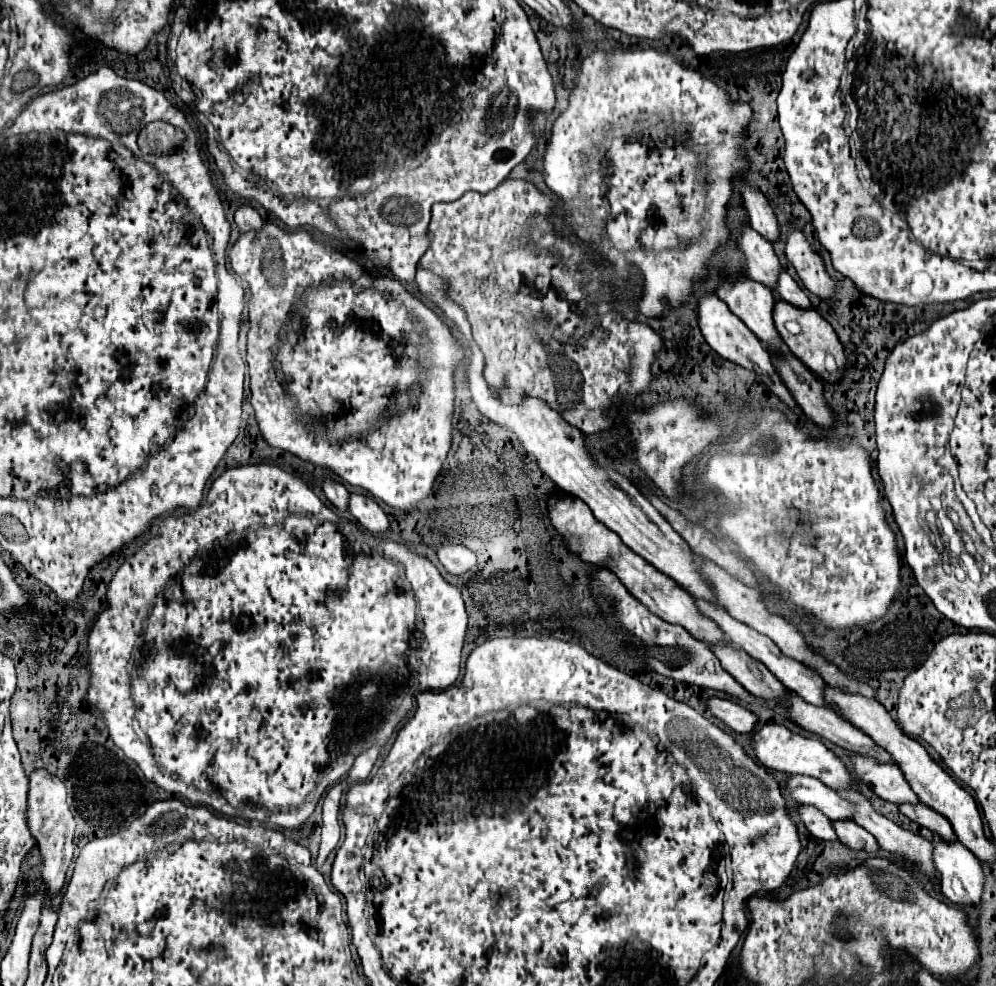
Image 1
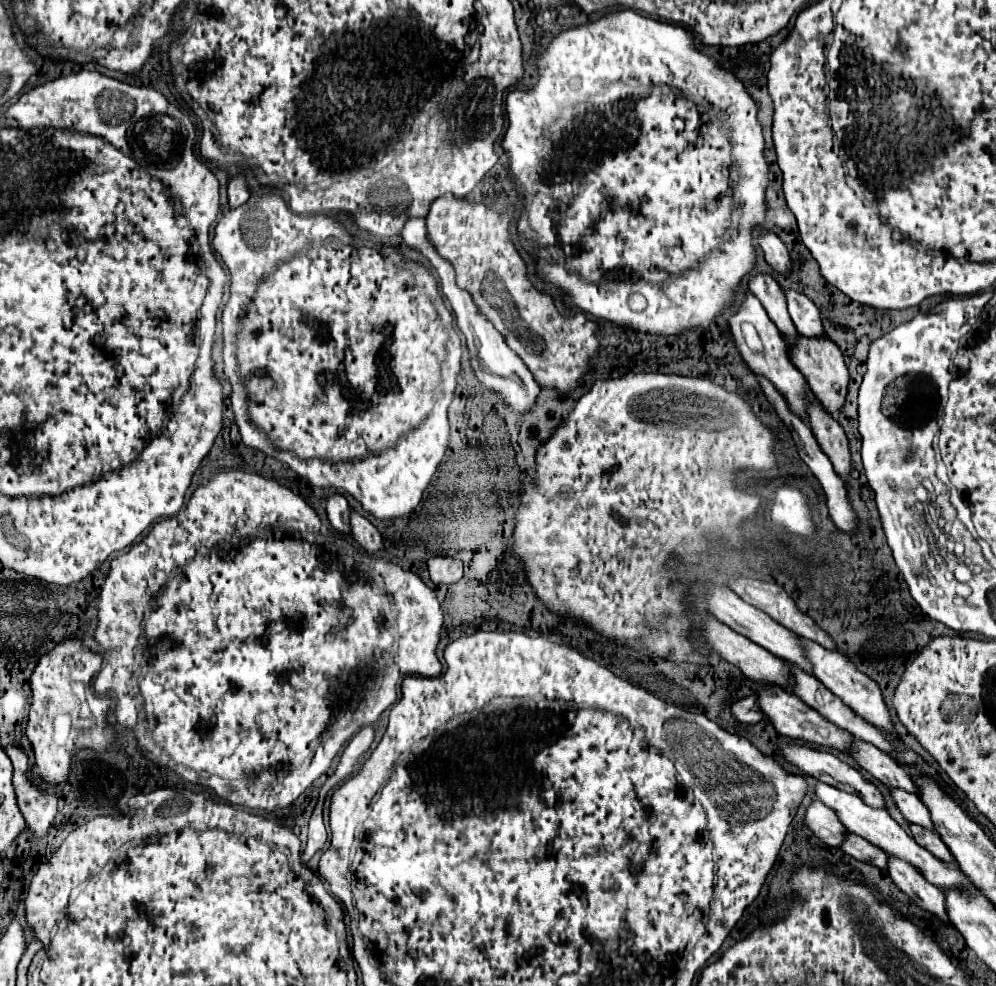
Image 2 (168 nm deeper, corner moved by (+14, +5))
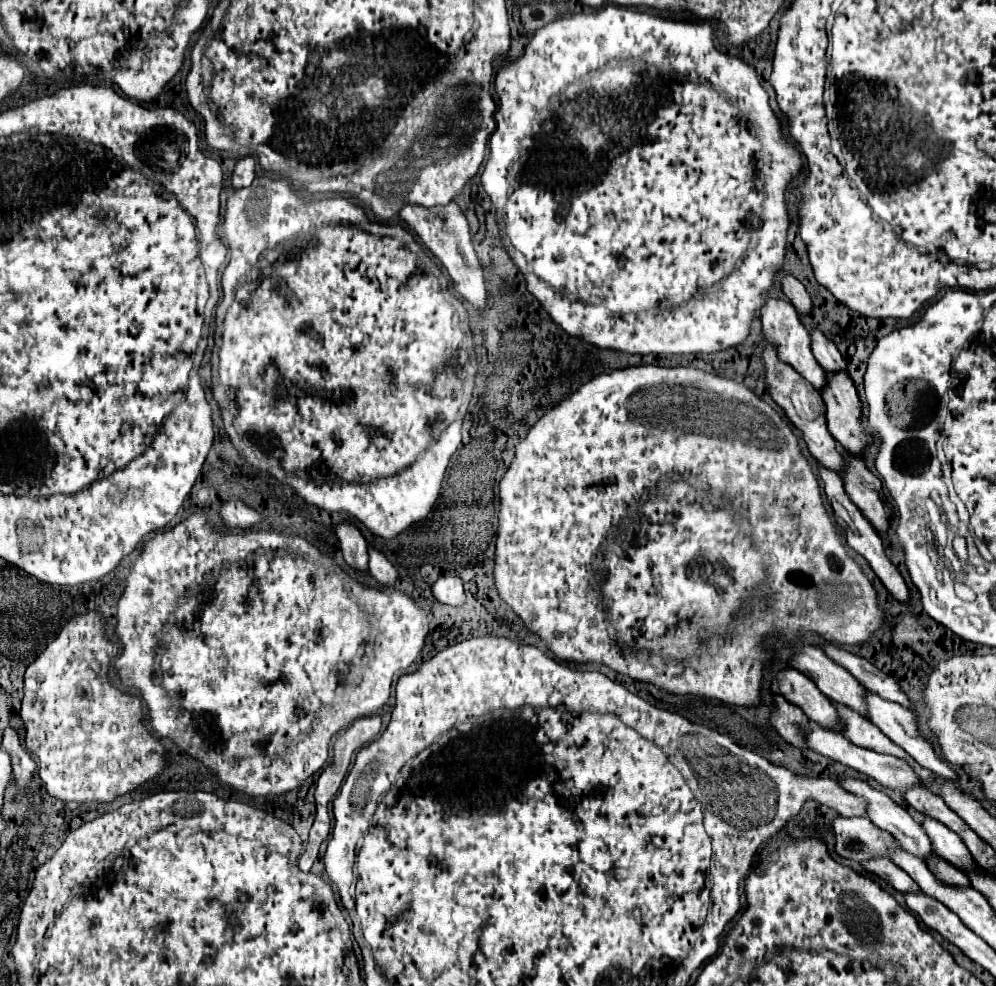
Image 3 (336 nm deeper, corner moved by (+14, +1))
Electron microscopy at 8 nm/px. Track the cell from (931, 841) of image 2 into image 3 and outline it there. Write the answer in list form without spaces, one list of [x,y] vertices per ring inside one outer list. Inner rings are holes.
[[[934,853],[928,857],[928,867],[930,867],[932,873],[934,873],[940,881],[944,881],[944,883],[950,883],[950,885],[970,885],[970,883],[968,883],[968,877],[966,877],[960,869],[956,869],[952,863],[940,859],[940,857],[934,855]]]

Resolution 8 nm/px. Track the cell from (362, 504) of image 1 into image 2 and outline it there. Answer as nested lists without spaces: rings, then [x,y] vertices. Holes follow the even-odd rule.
[[[352,511],[350,517],[352,523],[352,537],[358,541],[358,545],[362,545],[370,555],[378,553],[384,545],[382,545],[382,537],[378,533],[378,529],[362,515],[358,515],[356,511]]]

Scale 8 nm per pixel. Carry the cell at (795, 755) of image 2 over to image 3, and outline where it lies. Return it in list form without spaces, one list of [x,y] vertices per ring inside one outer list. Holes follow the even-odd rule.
[[[838,775],[838,783],[840,783],[848,793],[852,793],[852,795],[864,799],[864,801],[866,801],[866,807],[868,807],[868,817],[870,817],[870,821],[872,821],[876,827],[888,831],[896,841],[900,841],[900,845],[902,845],[904,849],[908,849],[910,853],[914,853],[914,855],[920,857],[920,859],[926,859],[926,857],[932,853],[930,839],[928,839],[928,835],[922,831],[922,827],[908,815],[908,811],[906,811],[904,807],[900,807],[898,803],[894,803],[886,793],[882,793],[880,789],[868,785],[868,783],[862,781],[862,779],[854,779],[854,777],[842,777],[842,775]]]

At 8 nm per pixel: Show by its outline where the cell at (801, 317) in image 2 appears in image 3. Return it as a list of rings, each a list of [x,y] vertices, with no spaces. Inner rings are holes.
[[[812,329],[810,331],[810,347],[812,353],[816,357],[816,361],[826,369],[826,371],[840,371],[846,369],[846,361],[840,355],[840,351],[836,349],[836,345],[832,341],[828,341],[828,337],[824,337],[824,333],[820,333],[820,329]]]

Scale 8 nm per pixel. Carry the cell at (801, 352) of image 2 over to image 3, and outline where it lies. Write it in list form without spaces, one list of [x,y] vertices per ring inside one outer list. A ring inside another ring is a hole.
[[[846,371],[826,373],[826,381],[820,393],[826,405],[828,431],[846,451],[860,455],[870,443],[870,437],[860,425],[860,399],[856,387]]]

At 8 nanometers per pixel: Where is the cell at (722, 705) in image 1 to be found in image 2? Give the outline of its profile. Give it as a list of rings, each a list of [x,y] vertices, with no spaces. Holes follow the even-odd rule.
[[[750,695],[746,699],[740,699],[732,705],[732,713],[740,723],[760,723],[766,719],[766,715],[758,707],[758,695]]]

